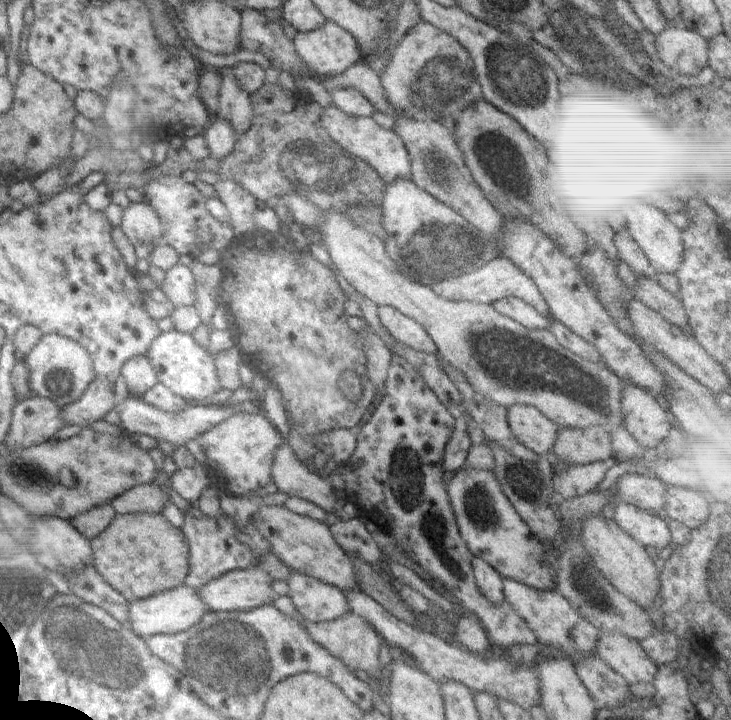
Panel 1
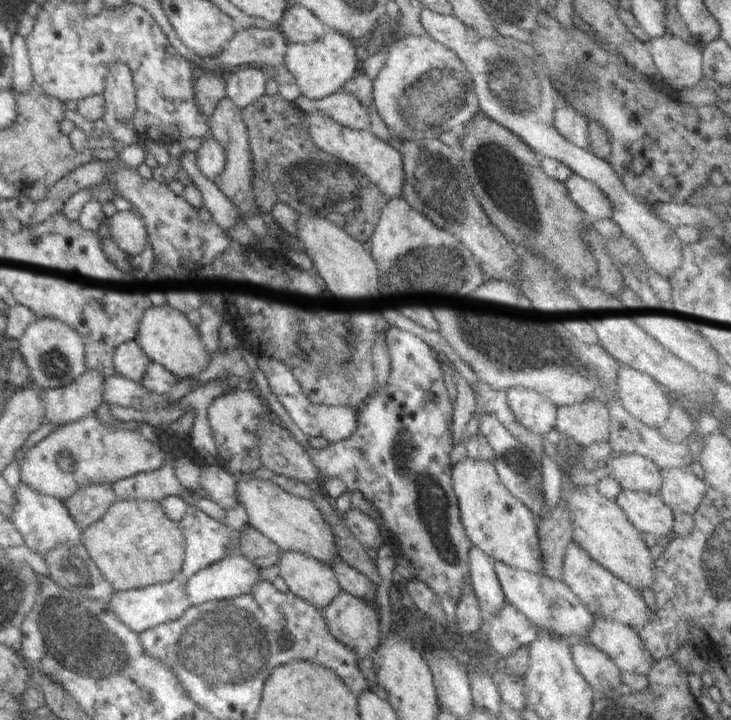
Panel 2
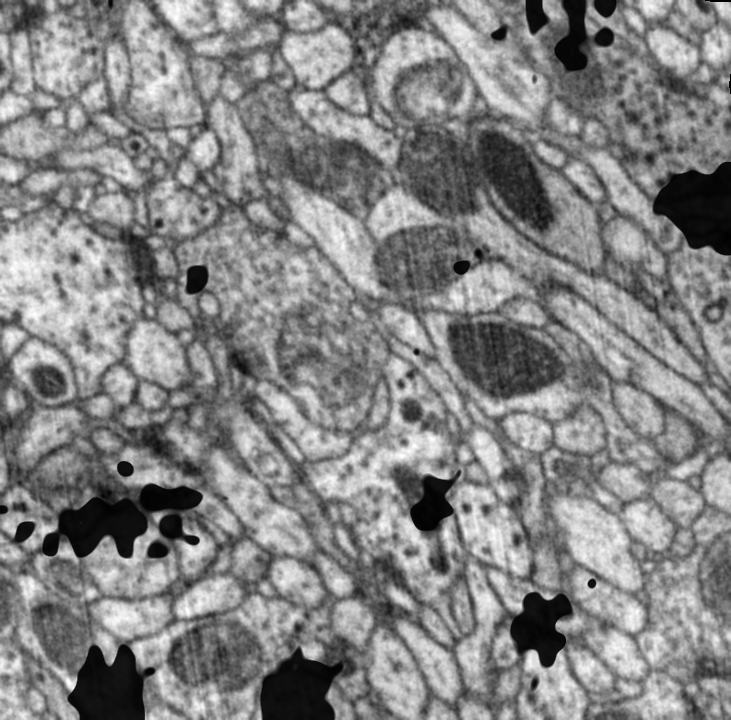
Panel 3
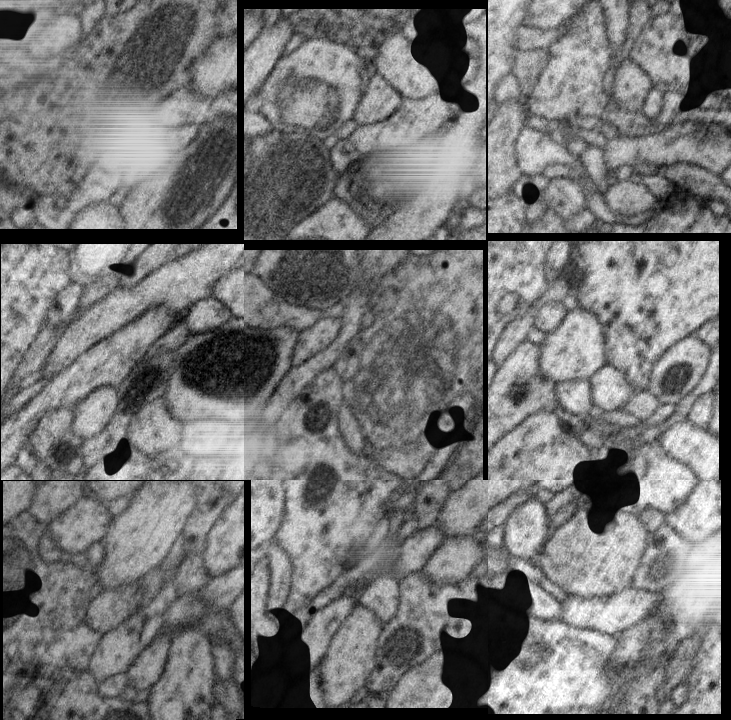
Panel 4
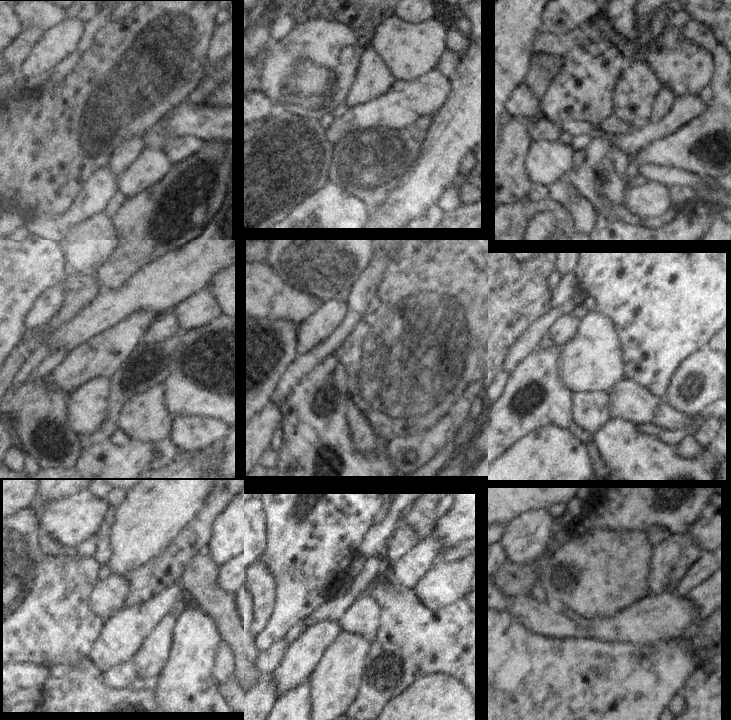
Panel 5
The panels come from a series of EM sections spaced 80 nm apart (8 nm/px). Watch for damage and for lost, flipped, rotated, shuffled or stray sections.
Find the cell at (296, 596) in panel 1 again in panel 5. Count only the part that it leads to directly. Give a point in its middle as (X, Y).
(444, 583)

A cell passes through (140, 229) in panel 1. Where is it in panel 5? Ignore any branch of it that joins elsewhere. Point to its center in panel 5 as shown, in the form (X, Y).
(653, 199)

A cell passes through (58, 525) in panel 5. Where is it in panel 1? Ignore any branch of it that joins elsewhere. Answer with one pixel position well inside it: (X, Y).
(650, 531)

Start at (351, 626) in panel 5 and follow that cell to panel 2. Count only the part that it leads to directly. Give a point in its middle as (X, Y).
(350, 619)

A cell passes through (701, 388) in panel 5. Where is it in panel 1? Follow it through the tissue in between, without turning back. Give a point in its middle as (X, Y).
(60, 371)

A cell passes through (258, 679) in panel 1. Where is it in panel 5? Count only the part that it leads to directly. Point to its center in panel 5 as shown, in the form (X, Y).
(528, 686)

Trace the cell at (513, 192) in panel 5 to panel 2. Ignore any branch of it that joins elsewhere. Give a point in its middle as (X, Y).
(237, 183)

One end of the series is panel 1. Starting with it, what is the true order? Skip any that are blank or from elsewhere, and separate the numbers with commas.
1, 2, 3, 4, 5

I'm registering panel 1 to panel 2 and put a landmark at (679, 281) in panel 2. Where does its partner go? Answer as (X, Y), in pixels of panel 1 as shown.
(680, 268)

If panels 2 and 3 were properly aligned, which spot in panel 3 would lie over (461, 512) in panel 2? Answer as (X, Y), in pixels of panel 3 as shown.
(460, 526)

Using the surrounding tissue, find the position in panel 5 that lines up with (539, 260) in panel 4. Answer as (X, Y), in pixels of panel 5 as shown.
(547, 273)

